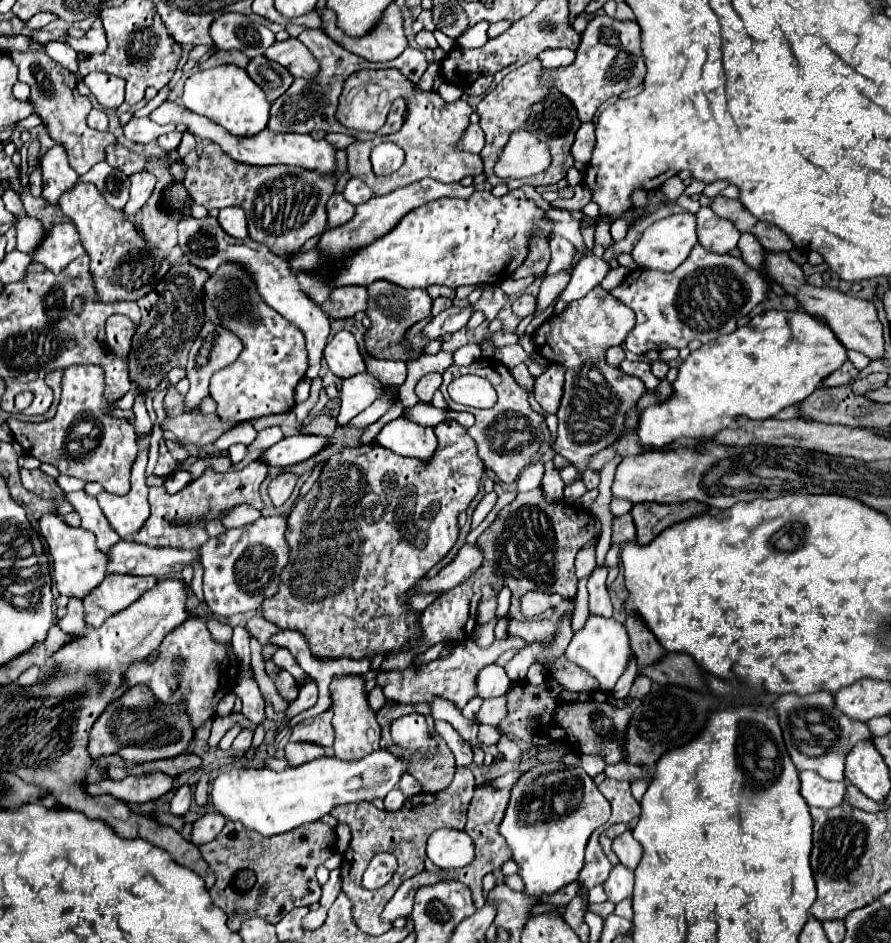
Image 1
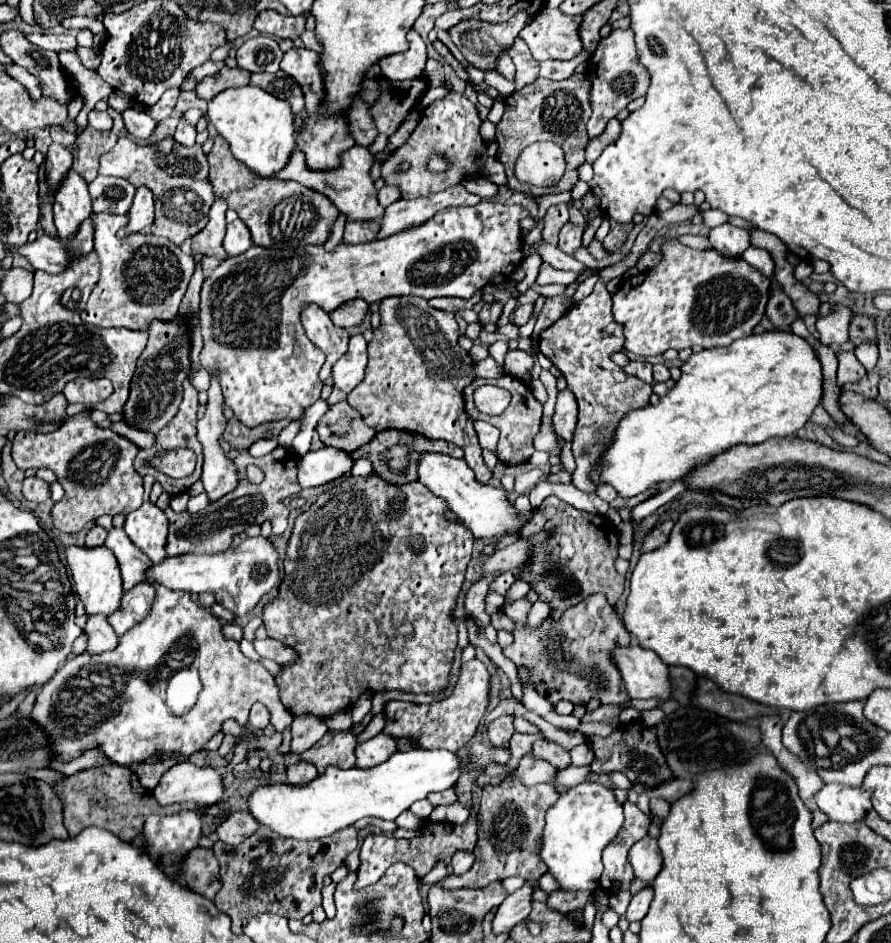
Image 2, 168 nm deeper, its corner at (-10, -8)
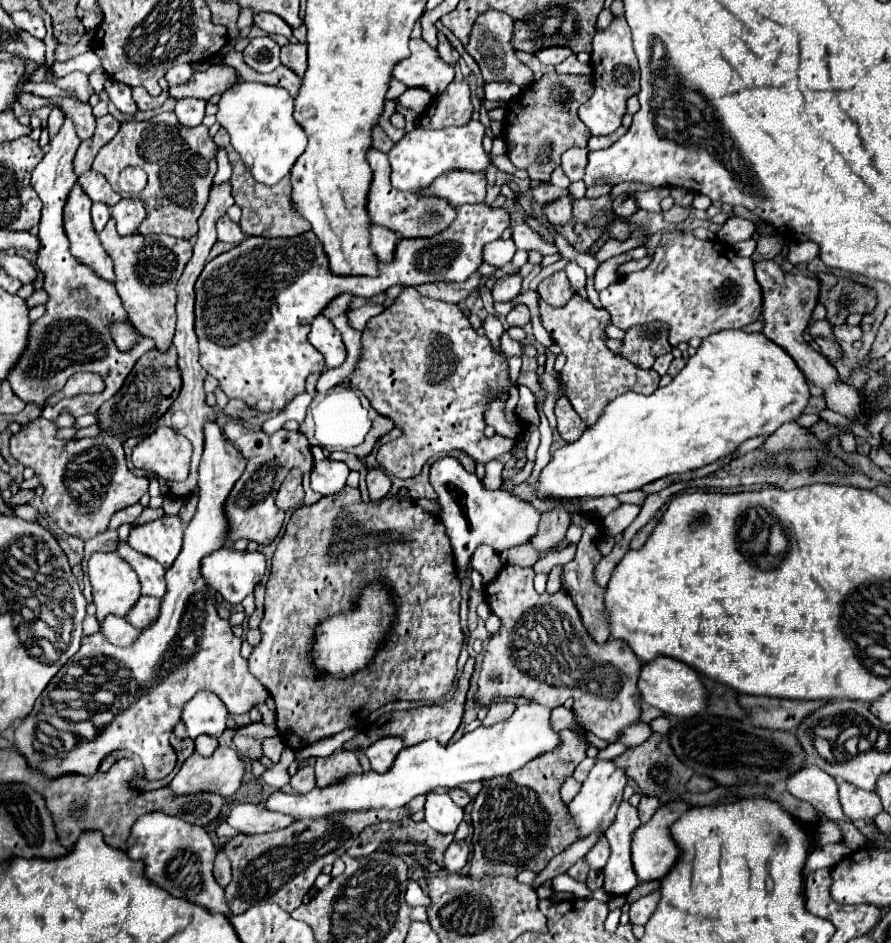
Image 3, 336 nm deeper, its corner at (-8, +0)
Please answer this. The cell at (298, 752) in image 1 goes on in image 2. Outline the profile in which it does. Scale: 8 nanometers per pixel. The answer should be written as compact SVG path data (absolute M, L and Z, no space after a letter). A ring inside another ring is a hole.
M298 762L288 768L288 782L292 782L294 786L304 786L310 780L314 780L314 776L318 776L318 772L314 764L308 764L308 762Z

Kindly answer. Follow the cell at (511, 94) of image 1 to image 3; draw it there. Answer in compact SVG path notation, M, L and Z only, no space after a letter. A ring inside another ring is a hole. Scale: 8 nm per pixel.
M556 72L544 74L540 80L514 96L506 104L504 118L504 140L510 162L520 170L528 170L532 180L550 182L550 174L560 166L560 156L568 148L586 148L590 132L580 122L578 108L588 100L588 96L592 96L592 76ZM544 142L552 142L552 160L548 162L548 166L536 162L536 152L544 146Z

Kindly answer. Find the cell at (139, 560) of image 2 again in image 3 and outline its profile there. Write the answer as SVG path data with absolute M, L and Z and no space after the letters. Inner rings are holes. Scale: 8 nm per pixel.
M118 542L118 548L116 552L132 566L132 570L138 574L138 580L140 580L140 590L142 594L148 594L148 596L164 596L164 568L160 562L152 560L150 556L142 556L140 552L136 552L132 546L128 546L126 542Z

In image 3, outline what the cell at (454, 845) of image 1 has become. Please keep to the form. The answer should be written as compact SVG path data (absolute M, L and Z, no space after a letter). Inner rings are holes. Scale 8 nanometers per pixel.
M454 840L444 856L444 866L448 872L460 872L468 862L468 846L464 840Z

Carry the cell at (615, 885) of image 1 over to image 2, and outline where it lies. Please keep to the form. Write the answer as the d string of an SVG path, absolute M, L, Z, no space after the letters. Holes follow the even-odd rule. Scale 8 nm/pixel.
M644 888L642 892L638 892L638 894L632 898L630 906L628 906L626 918L628 918L630 922L634 922L634 920L638 920L638 922L640 922L640 920L646 916L646 912L648 912L648 908L650 908L652 898L654 898L652 888Z

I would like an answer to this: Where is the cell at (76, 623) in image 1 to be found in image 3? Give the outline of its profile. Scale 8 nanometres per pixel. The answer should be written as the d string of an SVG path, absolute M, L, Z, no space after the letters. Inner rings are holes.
M106 616L100 622L100 632L104 634L104 638L116 646L128 646L132 644L132 640L140 634L138 628L132 628L126 620L122 620L120 616Z

